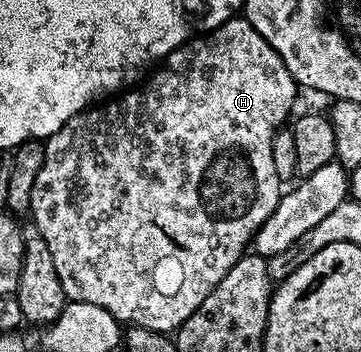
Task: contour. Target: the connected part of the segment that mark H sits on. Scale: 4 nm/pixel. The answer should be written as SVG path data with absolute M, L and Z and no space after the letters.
M243 16L227 18L218 28L185 42L163 59L160 68L141 90L132 88L95 108L81 110L44 142L44 163L42 172L38 172L38 180L34 180L30 218L46 239L58 280L62 280L62 292L68 302L98 304L107 317L109 314L123 324L171 335L196 311L198 304L210 296L222 276L234 268L236 261L249 249L255 234L278 205L282 183L274 172L272 138L289 121L288 113L296 102L298 83L290 76L278 52L266 44L264 37Z

